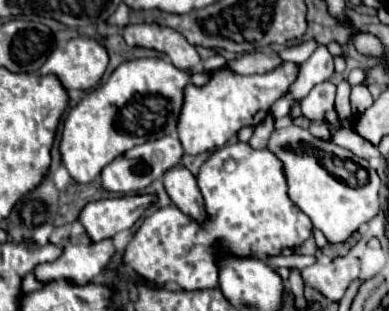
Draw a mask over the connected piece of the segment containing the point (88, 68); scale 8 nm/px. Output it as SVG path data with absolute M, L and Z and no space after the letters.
M73 38L57 48L41 66L41 74L55 74L67 90L93 88L109 64L109 54L103 44L93 38Z

